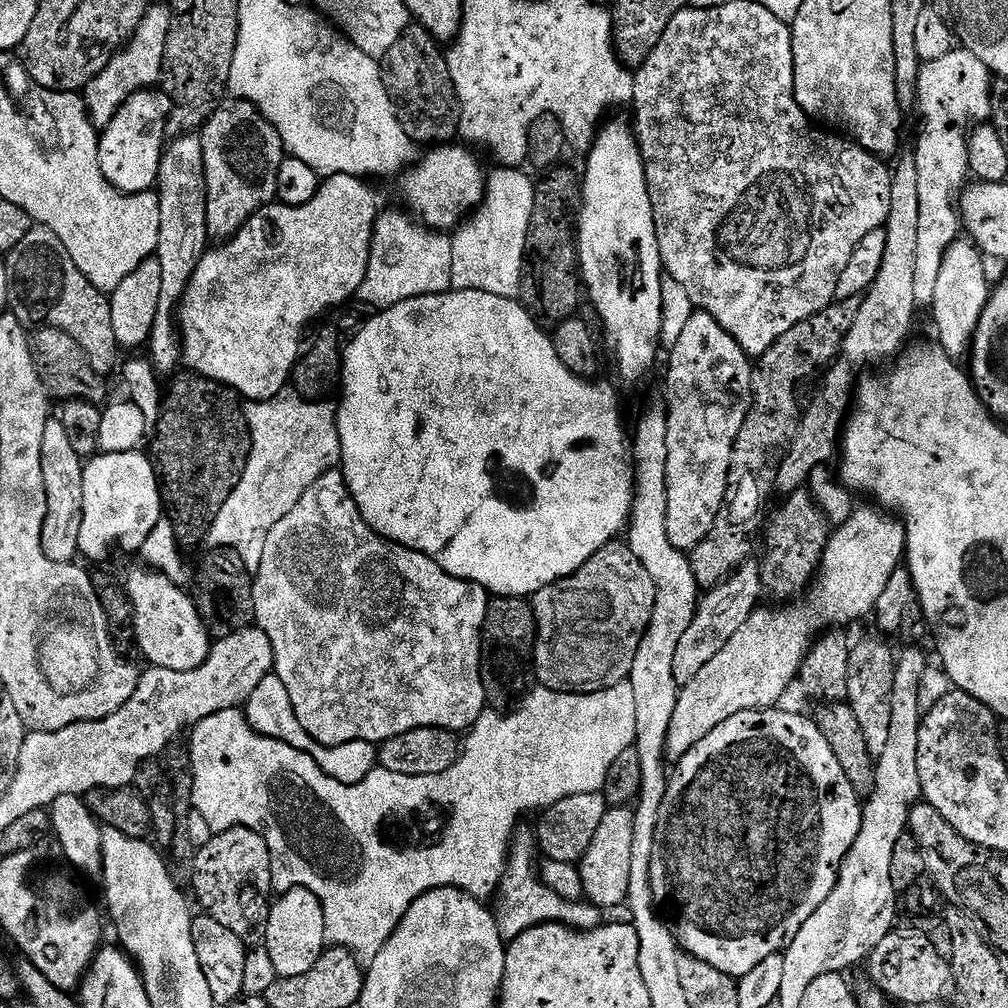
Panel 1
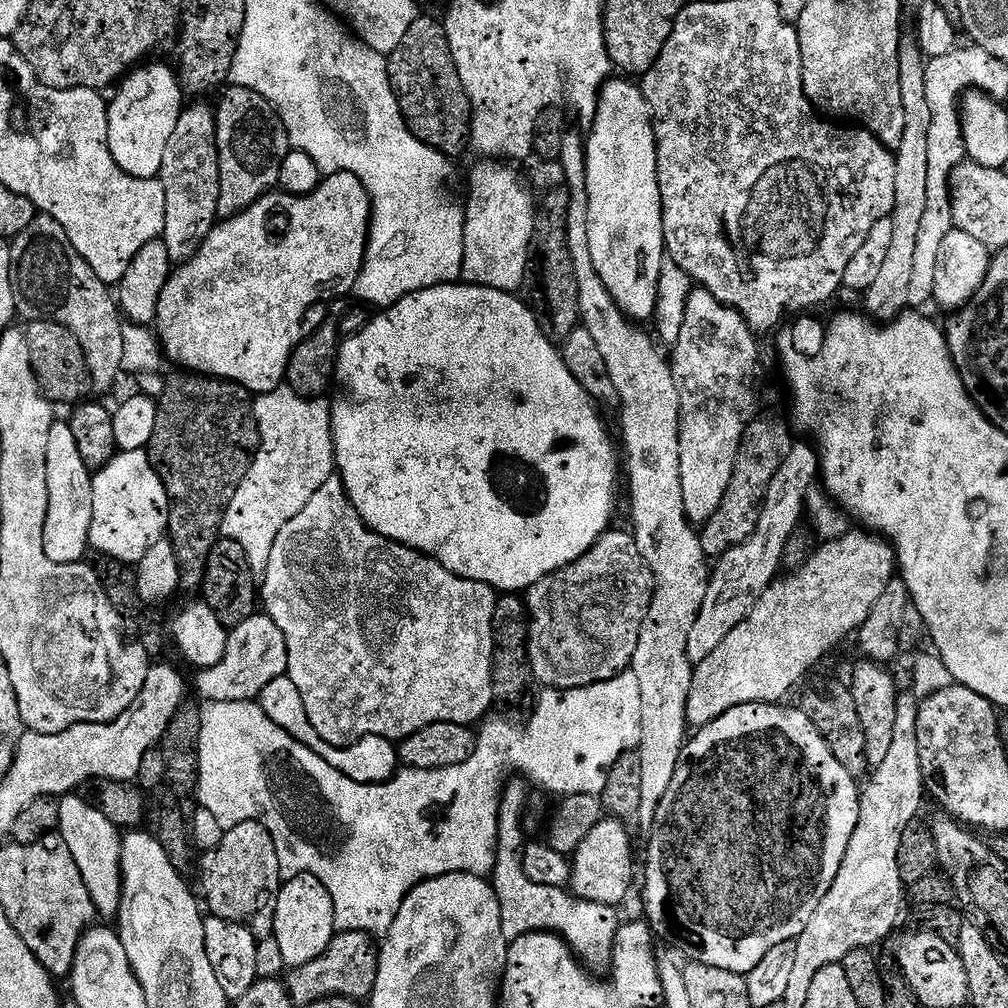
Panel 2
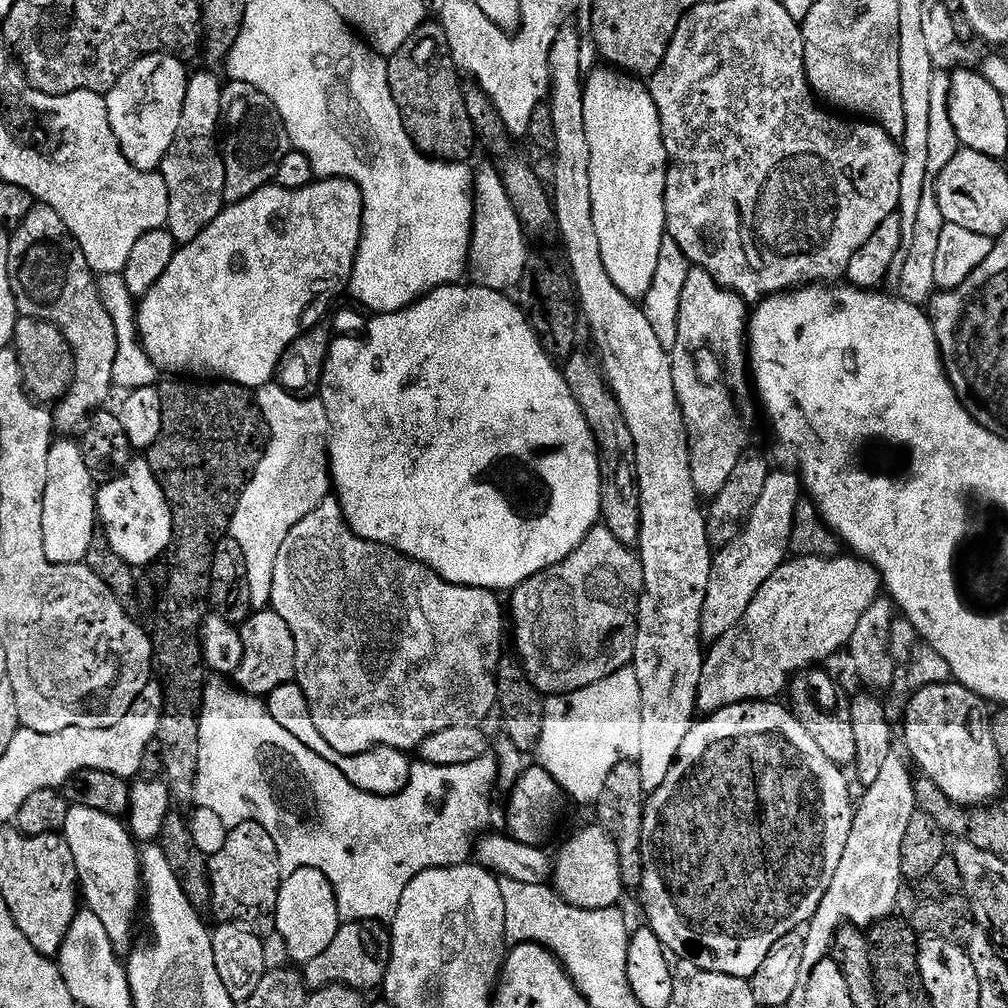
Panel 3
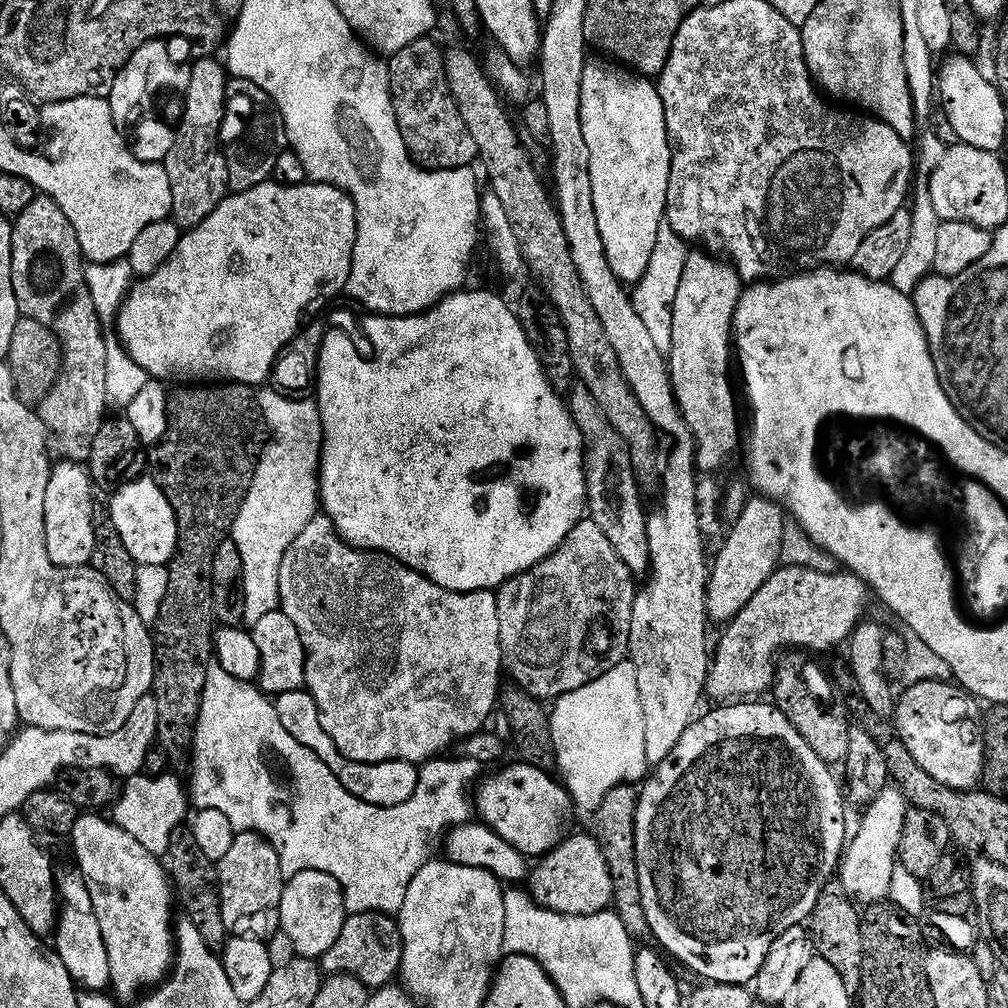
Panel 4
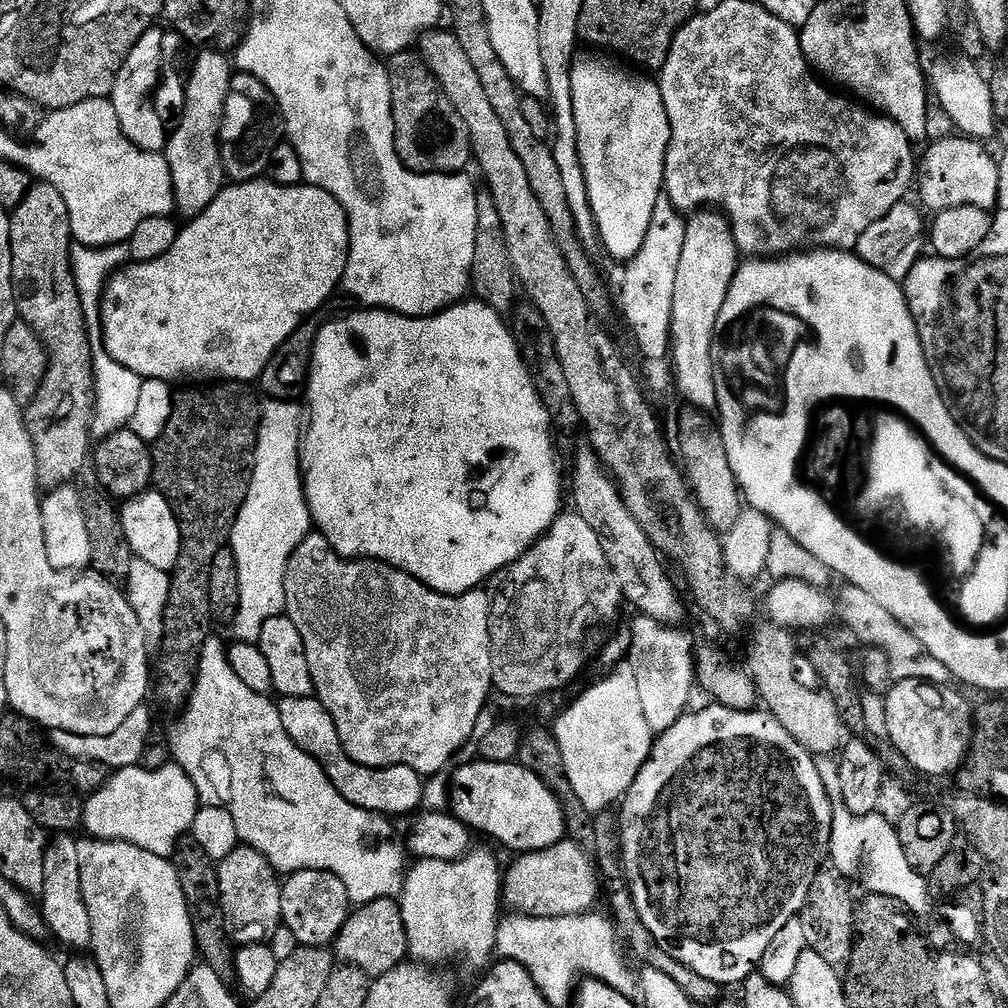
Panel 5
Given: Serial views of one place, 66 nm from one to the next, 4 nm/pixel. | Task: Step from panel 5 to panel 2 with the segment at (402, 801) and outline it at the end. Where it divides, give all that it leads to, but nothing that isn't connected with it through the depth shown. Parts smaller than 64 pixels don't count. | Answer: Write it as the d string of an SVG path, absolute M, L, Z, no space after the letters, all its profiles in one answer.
M287 674L274 678L274 682L270 682L270 686L266 686L266 690L260 692L258 703L266 718L274 722L274 726L286 730L286 734L302 742L302 746L314 750L314 754L323 758L333 773L346 778L365 778L370 784L386 784L396 775L398 748L393 741L381 736L367 736L346 748L336 748L332 744L327 744L318 734L318 730L310 726L310 718L306 718L306 706L302 706L302 694L298 694L298 686L294 686L294 682Z

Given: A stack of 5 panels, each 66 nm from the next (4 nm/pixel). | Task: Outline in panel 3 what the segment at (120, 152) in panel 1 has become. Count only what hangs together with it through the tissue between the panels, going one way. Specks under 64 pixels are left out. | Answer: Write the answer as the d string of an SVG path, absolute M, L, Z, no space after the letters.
M152 52L149 56L141 56L106 93L110 126L114 130L114 138L119 142L126 162L130 162L130 166L143 172L154 172L159 169L170 146L174 146L178 126L182 126L182 106L186 102L186 86L190 72L189 69L184 69L184 64L178 57L179 55L171 52Z

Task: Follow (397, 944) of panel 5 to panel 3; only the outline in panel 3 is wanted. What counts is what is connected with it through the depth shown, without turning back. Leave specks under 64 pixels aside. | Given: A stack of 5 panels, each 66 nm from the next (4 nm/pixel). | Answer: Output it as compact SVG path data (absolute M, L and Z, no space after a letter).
M344 922L338 934L334 934L334 942L318 954L310 963L303 965L302 975L309 989L325 988L331 984L345 984L351 988L369 990L379 989L384 982L384 975L390 962L392 937L384 932L376 922Z

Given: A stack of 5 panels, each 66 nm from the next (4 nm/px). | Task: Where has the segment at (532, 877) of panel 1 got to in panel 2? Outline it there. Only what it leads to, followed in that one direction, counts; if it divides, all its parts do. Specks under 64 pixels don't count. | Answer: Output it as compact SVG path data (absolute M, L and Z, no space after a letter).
M517 774L505 781L504 792L500 799L499 808L499 838L496 843L495 866L490 876L490 883L498 898L499 910L502 917L502 934L508 943L532 932L552 932L561 937L564 943L576 953L577 957L590 968L594 966L607 967L611 963L612 950L616 942L616 934L620 925L618 918L619 909L615 905L590 903L589 900L581 900L572 895L567 889L540 886L531 882L525 874L523 863L523 849L526 844L522 820L526 808L527 780Z

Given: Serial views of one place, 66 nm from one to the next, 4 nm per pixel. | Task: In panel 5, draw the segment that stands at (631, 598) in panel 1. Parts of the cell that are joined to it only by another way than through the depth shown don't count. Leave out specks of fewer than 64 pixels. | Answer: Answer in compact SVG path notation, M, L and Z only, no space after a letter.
M575 510L561 511L550 530L529 552L492 577L490 599L490 642L495 647L496 682L504 692L528 695L533 701L575 682L576 675L580 668L587 666L588 655L592 652L591 646L584 643L599 624L614 623L620 616L620 607L626 604L618 574L614 574L610 562L606 562L606 550L602 550L598 534Z

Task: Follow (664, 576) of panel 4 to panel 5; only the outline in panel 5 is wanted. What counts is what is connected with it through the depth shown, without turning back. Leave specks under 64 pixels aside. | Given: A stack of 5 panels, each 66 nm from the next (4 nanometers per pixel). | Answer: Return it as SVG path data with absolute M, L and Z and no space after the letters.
M637 615L635 619L626 660L634 670L634 678L638 678L638 694L642 698L646 722L650 722L653 734L661 734L689 711L688 699L692 696L692 688L697 687L694 643L680 626L660 624L649 616Z

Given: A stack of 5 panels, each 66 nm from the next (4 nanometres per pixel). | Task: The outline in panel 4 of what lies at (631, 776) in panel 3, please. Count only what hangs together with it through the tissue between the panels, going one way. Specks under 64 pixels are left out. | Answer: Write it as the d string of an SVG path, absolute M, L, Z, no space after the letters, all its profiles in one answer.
M619 784L610 790L610 794L606 794L606 798L602 798L602 806L591 813L590 820L593 828L591 831L602 850L602 858L606 860L606 870L610 870L614 911L620 916L633 941L648 942L653 939L653 935L646 922L646 910L642 906L642 886L638 886L638 858L634 842L636 807L639 801L639 791L633 785Z

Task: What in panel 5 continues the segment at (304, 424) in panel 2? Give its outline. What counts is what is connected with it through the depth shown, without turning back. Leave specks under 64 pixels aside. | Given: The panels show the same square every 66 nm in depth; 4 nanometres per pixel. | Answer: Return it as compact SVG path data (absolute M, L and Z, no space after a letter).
M273 399L268 404L264 432L260 436L260 463L256 471L248 508L240 517L239 527L230 538L237 559L240 608L234 623L235 639L256 644L270 618L285 615L286 566L298 546L313 531L308 499L304 497L302 471L302 425L306 416L296 402Z

